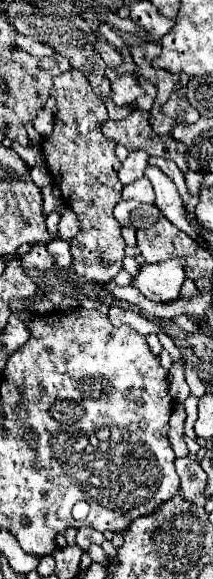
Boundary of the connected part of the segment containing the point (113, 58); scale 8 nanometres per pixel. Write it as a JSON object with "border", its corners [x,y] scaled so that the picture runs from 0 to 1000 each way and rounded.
{"border":[[[455,69],[455,73],[446,73],[446,86],[455,86],[455,93],[493,104],[493,111],[502,111],[512,117],[549,117],[549,114],[568,111],[568,93],[559,93],[521,76],[502,76],[502,73],[484,73],[484,69]]]}

